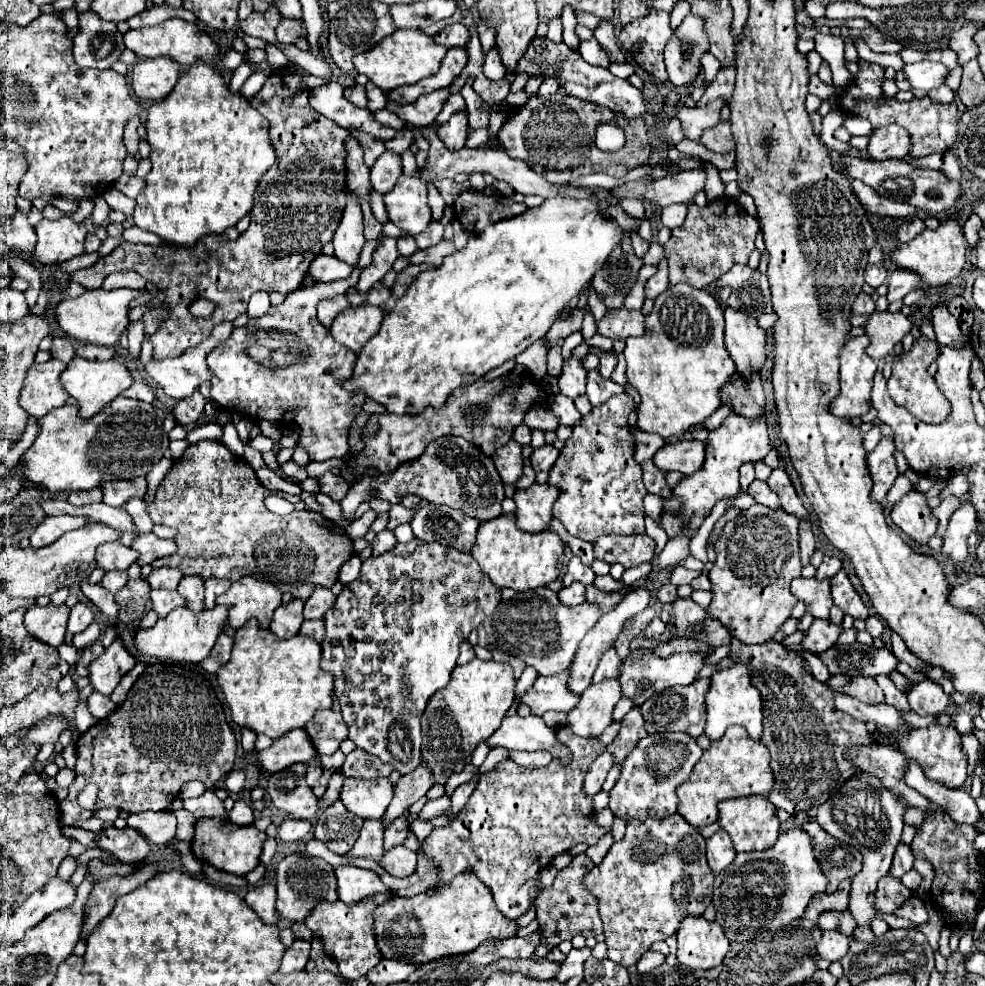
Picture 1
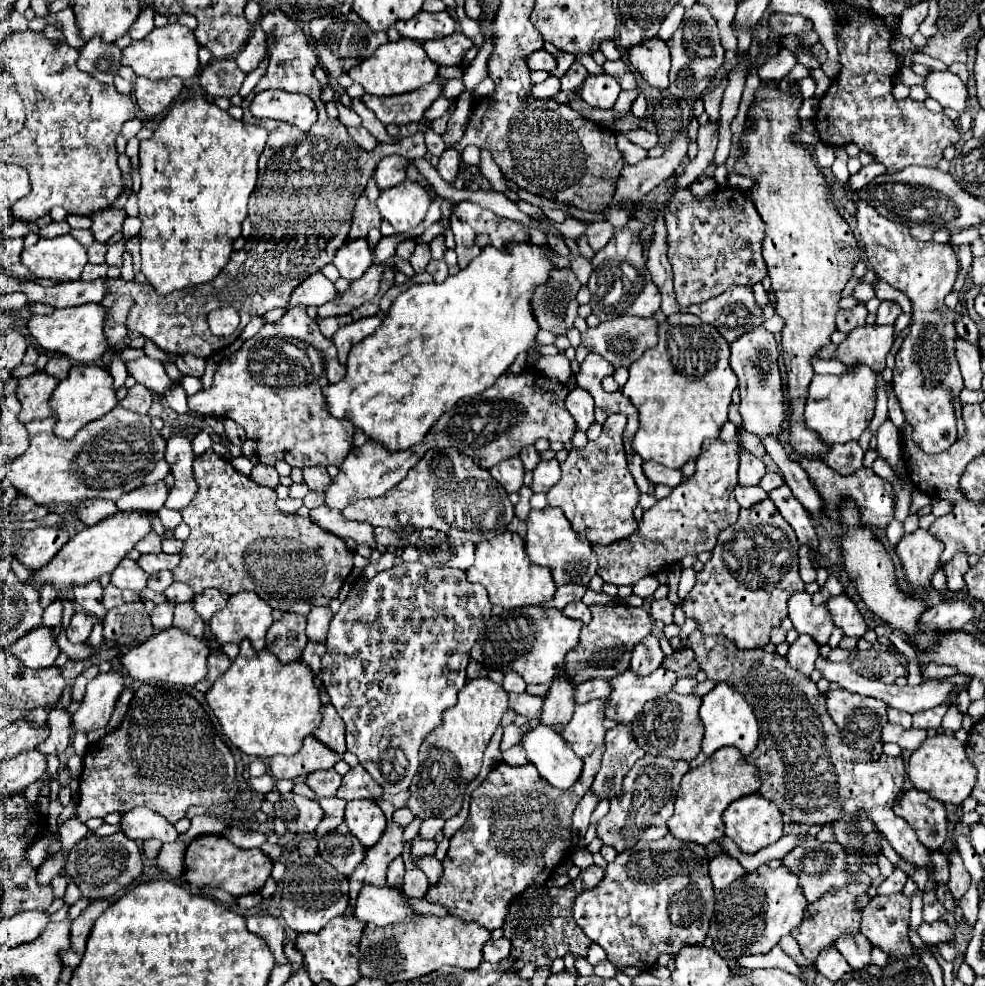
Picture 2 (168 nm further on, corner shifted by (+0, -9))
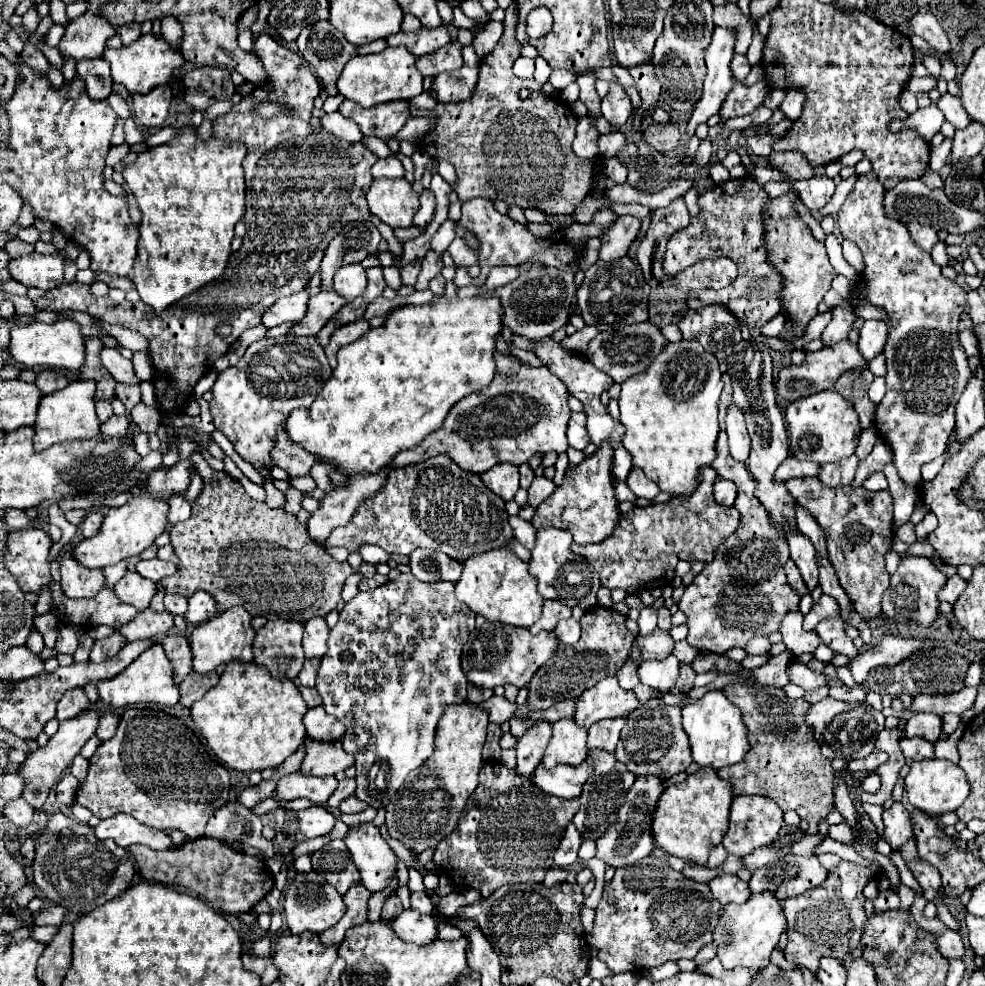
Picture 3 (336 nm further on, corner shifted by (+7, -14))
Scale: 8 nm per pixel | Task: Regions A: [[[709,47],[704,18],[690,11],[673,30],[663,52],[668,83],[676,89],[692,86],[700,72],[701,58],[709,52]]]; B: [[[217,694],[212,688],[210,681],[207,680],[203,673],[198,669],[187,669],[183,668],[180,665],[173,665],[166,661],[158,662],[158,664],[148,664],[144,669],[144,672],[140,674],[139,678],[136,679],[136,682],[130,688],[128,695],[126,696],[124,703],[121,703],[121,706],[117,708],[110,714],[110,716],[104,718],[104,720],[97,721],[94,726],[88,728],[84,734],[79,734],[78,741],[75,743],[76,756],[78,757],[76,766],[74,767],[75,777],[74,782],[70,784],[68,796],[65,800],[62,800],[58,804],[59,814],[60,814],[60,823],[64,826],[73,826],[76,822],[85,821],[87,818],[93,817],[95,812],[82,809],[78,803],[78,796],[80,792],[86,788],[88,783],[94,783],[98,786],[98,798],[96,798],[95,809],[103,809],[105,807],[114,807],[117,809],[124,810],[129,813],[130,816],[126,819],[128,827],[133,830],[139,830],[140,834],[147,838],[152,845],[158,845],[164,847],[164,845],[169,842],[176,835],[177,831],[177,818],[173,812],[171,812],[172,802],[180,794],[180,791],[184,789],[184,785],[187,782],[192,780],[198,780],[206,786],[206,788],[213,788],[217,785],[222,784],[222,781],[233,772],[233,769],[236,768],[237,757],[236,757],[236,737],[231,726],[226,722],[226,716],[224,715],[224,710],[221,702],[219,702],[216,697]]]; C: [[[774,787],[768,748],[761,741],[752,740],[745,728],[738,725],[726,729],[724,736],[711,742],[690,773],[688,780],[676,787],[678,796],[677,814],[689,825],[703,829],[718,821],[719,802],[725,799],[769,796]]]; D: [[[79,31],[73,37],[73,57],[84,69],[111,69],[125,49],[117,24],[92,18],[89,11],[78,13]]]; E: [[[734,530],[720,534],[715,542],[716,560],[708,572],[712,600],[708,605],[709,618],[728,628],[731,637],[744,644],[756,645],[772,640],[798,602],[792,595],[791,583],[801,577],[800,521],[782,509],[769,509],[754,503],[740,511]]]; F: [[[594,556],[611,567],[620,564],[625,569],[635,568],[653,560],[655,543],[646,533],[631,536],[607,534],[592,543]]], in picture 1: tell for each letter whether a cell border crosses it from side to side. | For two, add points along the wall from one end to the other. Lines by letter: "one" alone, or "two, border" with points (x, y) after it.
A: one
B: two, border (170, 811), (147, 810), (129, 814)
C: one
D: one
E: one
F: one

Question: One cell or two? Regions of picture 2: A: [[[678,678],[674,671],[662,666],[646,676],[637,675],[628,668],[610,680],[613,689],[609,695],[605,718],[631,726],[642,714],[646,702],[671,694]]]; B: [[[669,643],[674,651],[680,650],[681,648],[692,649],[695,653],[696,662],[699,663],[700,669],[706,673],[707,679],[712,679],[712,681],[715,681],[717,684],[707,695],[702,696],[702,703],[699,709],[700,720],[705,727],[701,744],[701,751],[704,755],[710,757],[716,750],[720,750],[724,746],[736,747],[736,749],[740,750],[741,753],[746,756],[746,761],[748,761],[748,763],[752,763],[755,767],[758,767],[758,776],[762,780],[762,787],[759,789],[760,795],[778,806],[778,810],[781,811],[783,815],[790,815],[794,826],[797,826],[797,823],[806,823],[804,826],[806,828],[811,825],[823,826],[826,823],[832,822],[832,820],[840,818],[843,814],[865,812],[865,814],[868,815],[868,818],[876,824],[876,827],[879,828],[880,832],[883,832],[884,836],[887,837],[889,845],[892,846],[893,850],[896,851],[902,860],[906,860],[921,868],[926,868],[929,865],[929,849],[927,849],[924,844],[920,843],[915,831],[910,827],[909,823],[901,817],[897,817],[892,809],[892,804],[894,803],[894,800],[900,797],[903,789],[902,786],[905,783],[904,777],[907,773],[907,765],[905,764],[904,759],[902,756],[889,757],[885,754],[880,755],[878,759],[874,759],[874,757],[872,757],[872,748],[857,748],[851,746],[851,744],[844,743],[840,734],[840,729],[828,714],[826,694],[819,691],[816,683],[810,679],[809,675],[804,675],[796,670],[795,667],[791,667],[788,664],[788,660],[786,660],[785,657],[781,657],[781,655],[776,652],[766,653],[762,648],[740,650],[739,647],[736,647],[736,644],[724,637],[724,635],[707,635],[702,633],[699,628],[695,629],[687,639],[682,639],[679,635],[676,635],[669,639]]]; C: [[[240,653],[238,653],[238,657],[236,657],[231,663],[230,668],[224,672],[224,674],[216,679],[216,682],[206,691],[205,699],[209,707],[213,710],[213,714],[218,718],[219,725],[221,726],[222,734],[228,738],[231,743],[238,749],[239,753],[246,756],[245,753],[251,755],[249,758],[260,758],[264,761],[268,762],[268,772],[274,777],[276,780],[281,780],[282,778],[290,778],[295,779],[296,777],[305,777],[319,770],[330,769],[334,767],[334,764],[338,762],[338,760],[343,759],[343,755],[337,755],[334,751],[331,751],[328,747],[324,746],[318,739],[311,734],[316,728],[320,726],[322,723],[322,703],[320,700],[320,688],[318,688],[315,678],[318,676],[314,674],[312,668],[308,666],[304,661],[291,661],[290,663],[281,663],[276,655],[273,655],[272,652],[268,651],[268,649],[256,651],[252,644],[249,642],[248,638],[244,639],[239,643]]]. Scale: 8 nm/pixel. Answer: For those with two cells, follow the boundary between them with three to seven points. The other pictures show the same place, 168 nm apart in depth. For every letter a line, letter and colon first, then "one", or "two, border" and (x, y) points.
A: one
B: two, border (716, 683), (727, 682), (753, 709), (759, 726), (759, 737), (753, 751), (746, 756)
C: two, border (310, 734), (302, 740), (301, 746), (294, 754), (274, 754), (267, 761)

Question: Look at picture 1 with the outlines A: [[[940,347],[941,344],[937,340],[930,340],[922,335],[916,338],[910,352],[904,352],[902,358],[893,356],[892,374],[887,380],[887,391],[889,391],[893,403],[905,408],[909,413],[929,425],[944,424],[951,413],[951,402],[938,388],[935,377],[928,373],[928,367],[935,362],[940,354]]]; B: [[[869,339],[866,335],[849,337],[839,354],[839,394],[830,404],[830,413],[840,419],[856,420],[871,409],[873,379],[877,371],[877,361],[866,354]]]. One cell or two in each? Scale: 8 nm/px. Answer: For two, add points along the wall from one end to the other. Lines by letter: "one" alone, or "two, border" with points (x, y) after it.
A: one
B: one

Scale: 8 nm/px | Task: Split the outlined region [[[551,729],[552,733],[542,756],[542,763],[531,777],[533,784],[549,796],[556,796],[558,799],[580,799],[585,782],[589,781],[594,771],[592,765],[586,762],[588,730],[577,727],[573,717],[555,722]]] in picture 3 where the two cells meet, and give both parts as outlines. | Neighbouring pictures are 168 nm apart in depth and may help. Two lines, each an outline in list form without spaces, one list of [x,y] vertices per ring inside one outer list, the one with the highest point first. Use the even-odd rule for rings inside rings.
[[[573,717],[564,718],[552,726],[549,743],[542,756],[542,767],[550,771],[559,764],[579,766],[588,756],[588,730],[577,727]]]
[[[588,762],[579,766],[559,764],[550,771],[546,771],[540,763],[531,779],[535,786],[549,796],[563,800],[580,799],[585,782],[589,781],[593,771]]]

